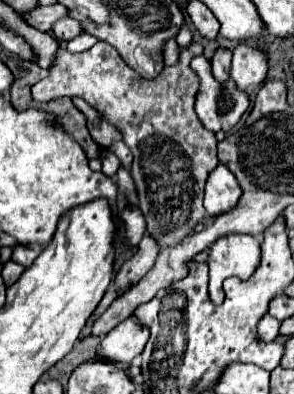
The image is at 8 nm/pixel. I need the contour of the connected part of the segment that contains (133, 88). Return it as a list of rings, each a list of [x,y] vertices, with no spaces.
[[[98,41],[84,53],[68,53],[62,47],[56,63],[49,69],[49,76],[31,88],[36,101],[50,101],[64,95],[82,97],[122,133],[124,143],[134,155],[130,175],[148,225],[146,233],[160,249],[176,247],[204,219],[204,185],[208,175],[220,163],[216,135],[204,129],[194,111],[200,89],[200,79],[190,69],[194,51],[192,47],[182,49],[180,55],[178,65],[166,65],[164,71],[150,81],[130,69],[106,41]]]

